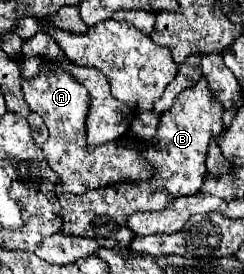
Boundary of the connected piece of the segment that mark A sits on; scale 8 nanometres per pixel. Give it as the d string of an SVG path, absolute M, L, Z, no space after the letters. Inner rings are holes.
M56 62L52 66L40 70L38 76L22 82L22 94L28 102L28 108L42 116L44 124L50 130L48 142L42 146L50 168L58 175L56 193L83 194L90 188L106 188L118 182L148 182L154 178L156 168L140 156L138 138L126 136L116 142L106 142L96 150L88 150L86 146L86 114L90 106L88 90L72 78L66 70L62 70Z

